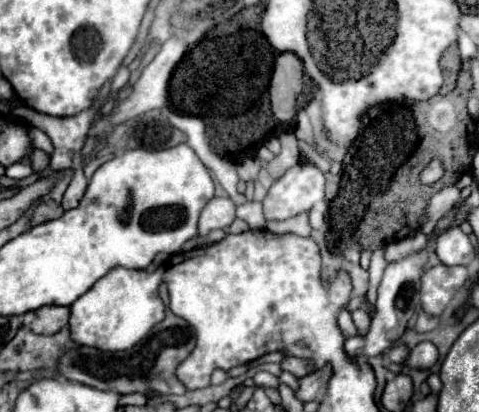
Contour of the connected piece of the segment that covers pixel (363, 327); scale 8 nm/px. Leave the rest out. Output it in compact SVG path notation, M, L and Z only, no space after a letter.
M362 309L354 311L354 313L352 313L352 319L354 319L356 327L358 327L358 333L364 335L364 333L368 331L368 325L370 325L370 317L366 315L366 311L362 311Z

